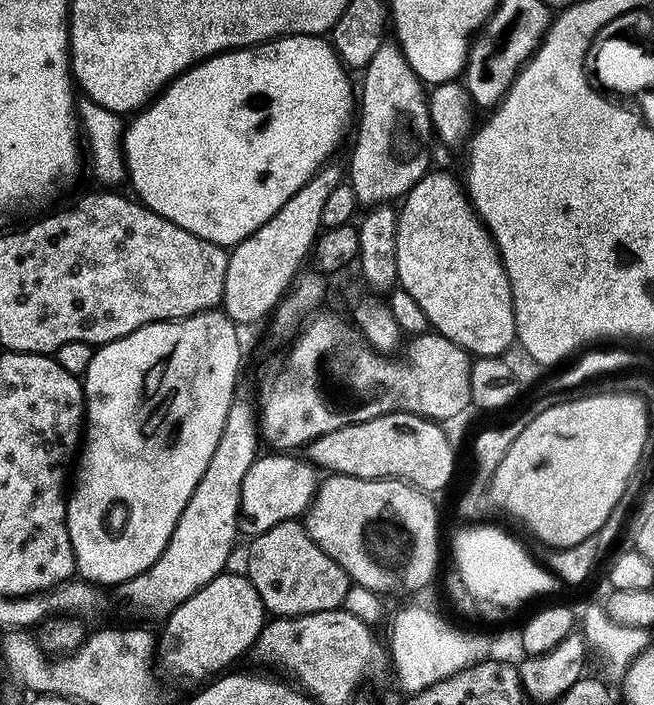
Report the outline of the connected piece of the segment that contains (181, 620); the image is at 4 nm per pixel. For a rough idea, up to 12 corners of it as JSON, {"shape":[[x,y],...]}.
{"shape":[[225,570],[163,621],[176,680],[231,669],[266,623],[247,575]]}

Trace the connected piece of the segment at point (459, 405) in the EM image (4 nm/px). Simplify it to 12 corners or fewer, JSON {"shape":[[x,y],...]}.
{"shape":[[435,330],[384,364],[395,407],[435,422],[472,404],[466,349]]}

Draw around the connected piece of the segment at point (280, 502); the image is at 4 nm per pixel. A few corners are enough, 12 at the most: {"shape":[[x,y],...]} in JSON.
{"shape":[[296,454],[257,458],[242,478],[248,538],[303,517],[318,472]]}

